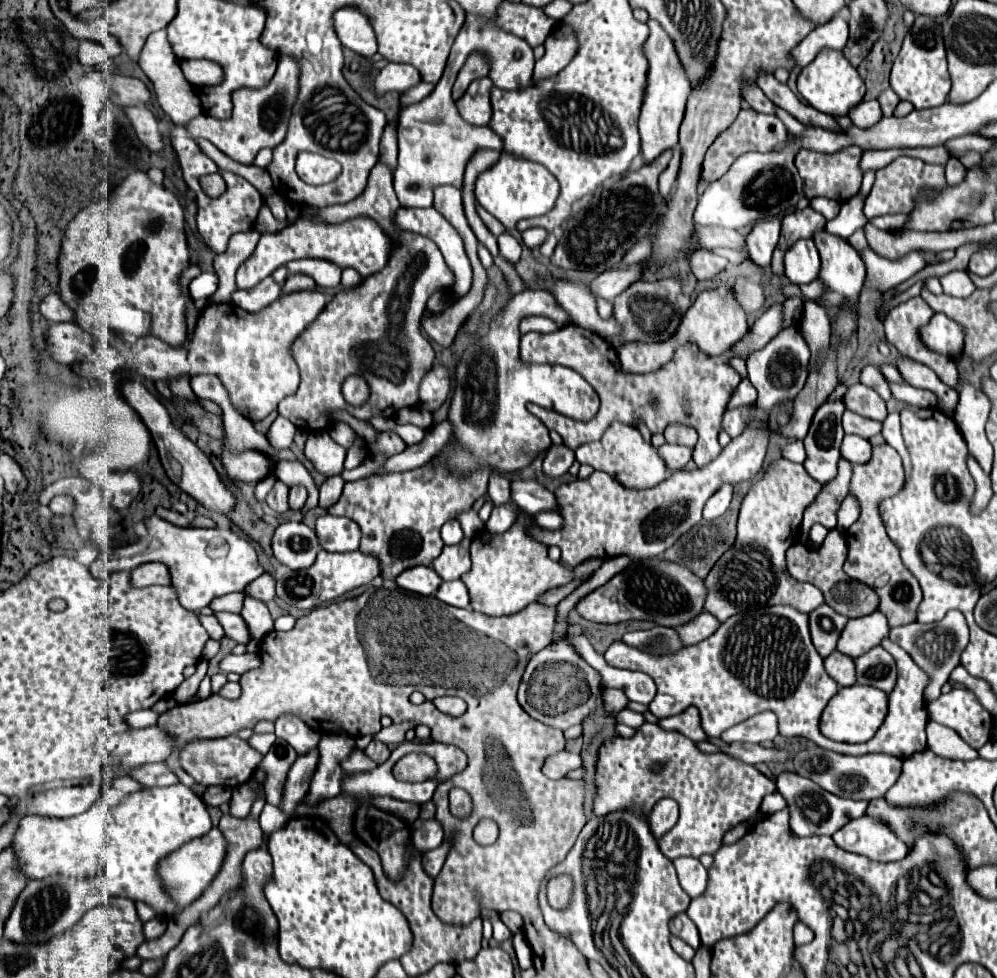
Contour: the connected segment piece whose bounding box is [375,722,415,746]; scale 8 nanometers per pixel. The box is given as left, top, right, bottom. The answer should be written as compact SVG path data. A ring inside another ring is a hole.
M401 722L401 724L391 724L389 728L383 728L381 732L379 732L379 736L375 736L377 740L381 740L381 742L385 742L385 744L401 744L403 740L405 740L405 732L407 730L411 730L411 728L415 728L415 724L413 722Z

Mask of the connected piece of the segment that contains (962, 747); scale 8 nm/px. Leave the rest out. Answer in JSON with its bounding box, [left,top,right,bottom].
[925,720,977,760]

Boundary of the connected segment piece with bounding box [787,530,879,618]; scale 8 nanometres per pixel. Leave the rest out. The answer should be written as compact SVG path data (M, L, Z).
M831 530L827 534L827 538L823 540L823 544L817 548L817 550L809 550L805 544L797 542L793 544L789 550L787 550L787 568L791 572L791 576L795 580L801 580L801 582L811 582L813 586L817 586L821 592L823 592L823 598L825 602L841 616L847 616L847 618L859 618L859 616L867 616L871 612L877 610L879 606L879 600L875 596L875 590L873 588L867 588L867 584L859 582L859 580L853 580L849 578L845 572L843 572L843 564L845 564L845 558L847 558L847 546L845 546L845 540L841 536L839 530Z

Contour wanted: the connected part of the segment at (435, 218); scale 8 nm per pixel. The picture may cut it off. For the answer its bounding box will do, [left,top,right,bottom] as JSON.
[395,208,473,298]

